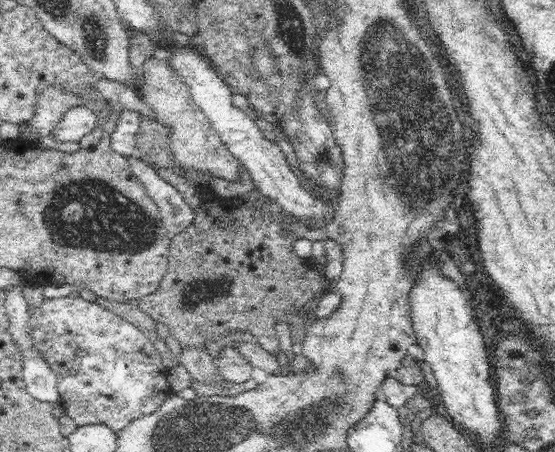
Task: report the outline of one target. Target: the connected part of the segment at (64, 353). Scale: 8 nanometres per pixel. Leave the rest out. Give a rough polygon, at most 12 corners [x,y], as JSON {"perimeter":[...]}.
{"perimeter":[[64,297],[30,312],[66,414],[114,432],[172,393],[150,337]]}

